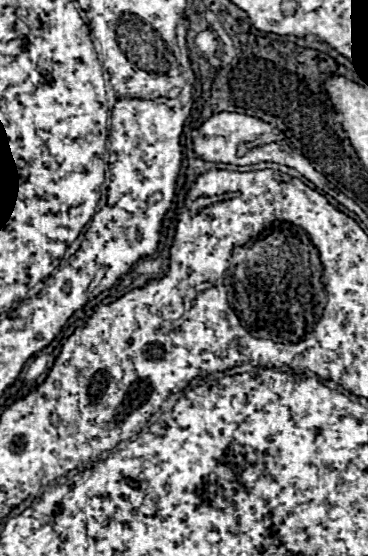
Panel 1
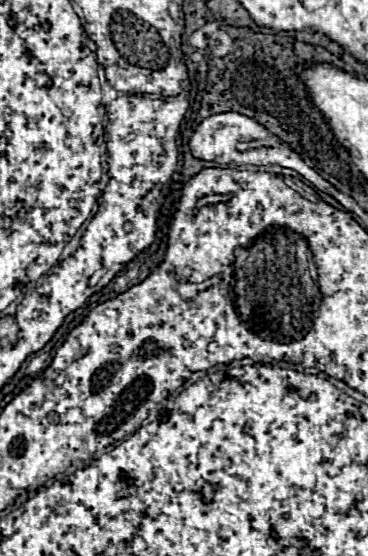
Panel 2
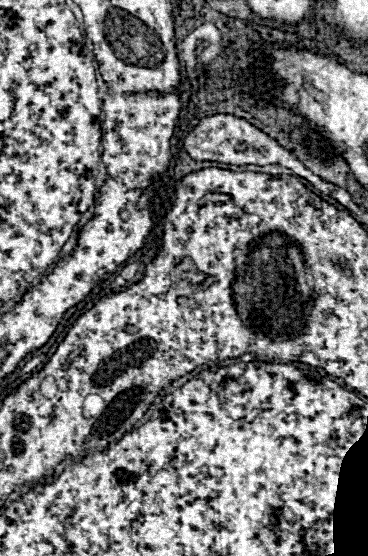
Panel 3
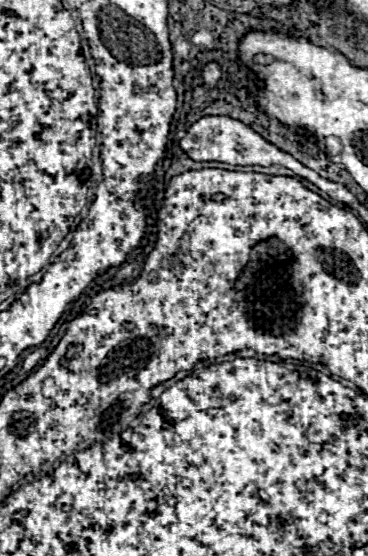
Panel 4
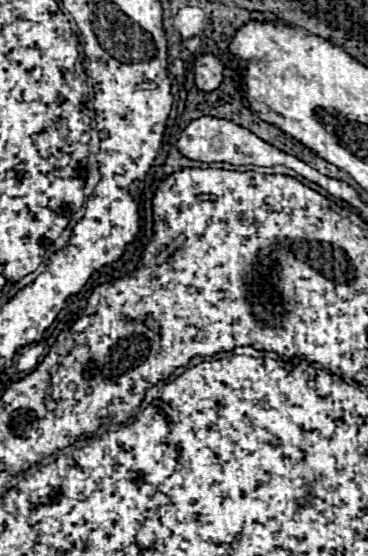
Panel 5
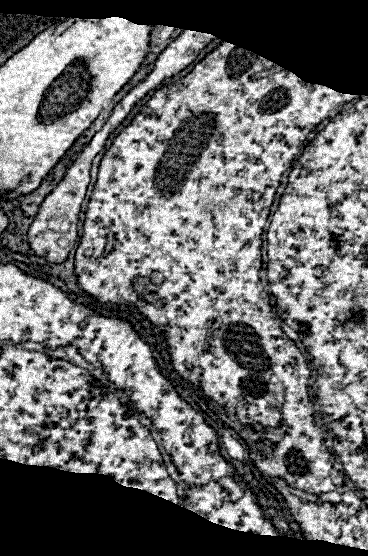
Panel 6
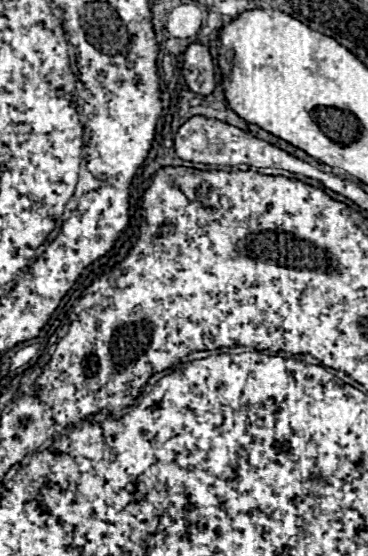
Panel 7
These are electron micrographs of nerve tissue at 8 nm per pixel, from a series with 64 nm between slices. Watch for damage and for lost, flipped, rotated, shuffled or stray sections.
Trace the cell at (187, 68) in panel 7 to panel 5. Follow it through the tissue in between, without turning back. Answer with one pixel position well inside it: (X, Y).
(207, 70)

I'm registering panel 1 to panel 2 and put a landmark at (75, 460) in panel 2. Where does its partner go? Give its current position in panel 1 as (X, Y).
(75, 460)

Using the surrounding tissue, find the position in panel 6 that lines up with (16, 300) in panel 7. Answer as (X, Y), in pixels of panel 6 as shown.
(175, 447)

